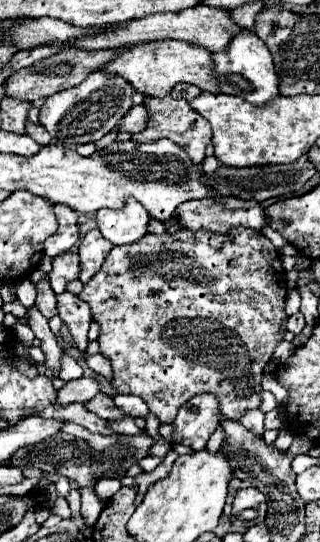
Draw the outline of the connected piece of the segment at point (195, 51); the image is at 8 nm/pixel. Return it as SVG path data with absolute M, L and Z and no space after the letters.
M162 40L162 42L142 42L134 46L124 46L124 50L110 60L106 66L100 66L98 70L108 72L108 74L118 74L130 86L144 94L144 96L166 96L172 86L178 82L194 84L200 90L208 92L218 92L216 78L212 74L212 62L210 62L210 52L202 50L200 46L190 46L188 42L174 42L174 40Z

